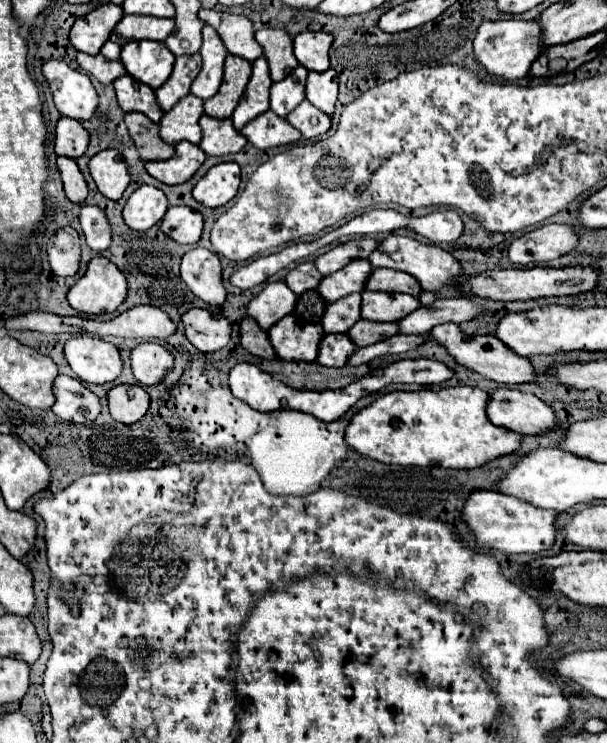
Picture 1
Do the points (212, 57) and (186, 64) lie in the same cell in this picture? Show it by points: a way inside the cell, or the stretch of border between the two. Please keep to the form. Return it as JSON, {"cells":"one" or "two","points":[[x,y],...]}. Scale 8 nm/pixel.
{"cells":"two","points":[[190,94],[191,85],[193,84],[193,81],[197,78],[197,75],[199,75],[199,73],[201,72],[202,57],[199,52]]}

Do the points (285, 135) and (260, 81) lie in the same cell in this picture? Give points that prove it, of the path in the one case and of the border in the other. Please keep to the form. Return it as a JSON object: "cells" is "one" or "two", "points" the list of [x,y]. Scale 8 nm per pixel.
{"cells":"two","points":[[241,132],[241,129],[247,123],[250,123],[255,117],[262,115],[265,111],[270,110]]}

